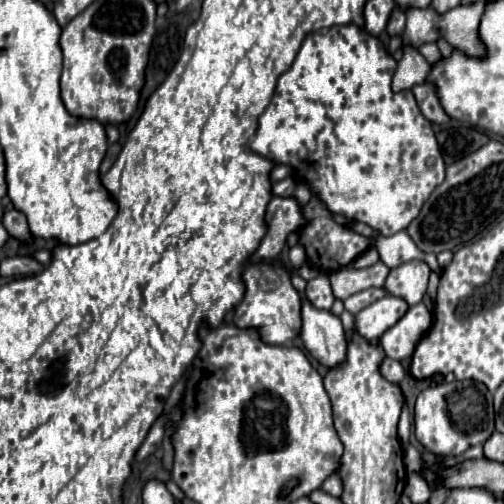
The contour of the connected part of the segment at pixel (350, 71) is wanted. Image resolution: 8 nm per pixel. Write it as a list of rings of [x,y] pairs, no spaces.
[[[356,25],[330,27],[326,33],[308,33],[292,67],[278,77],[274,97],[258,119],[250,149],[274,165],[290,165],[302,173],[328,211],[360,221],[390,237],[404,231],[420,213],[424,201],[444,179],[444,159],[432,125],[418,111],[410,91],[392,91],[396,61],[384,43]]]

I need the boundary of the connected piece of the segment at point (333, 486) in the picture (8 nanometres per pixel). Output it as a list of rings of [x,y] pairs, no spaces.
[[[338,473],[330,475],[330,477],[326,479],[326,483],[322,485],[322,489],[324,489],[326,493],[334,495],[334,497],[340,497],[340,495],[342,495],[342,491],[344,491],[344,485],[342,485],[342,479],[340,479],[340,475],[338,475]]]

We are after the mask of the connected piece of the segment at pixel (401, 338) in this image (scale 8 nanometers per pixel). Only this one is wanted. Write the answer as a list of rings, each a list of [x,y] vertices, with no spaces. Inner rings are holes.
[[[424,303],[412,305],[404,317],[398,319],[396,325],[392,325],[382,337],[380,345],[390,359],[404,359],[414,353],[414,347],[418,339],[430,329],[432,313],[426,311]]]

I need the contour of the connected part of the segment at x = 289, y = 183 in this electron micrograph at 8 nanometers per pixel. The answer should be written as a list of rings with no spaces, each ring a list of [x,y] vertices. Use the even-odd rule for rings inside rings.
[[[286,177],[286,179],[282,179],[282,181],[278,181],[278,183],[272,185],[272,195],[276,195],[276,197],[288,197],[294,191],[294,187],[296,187],[294,179]]]

